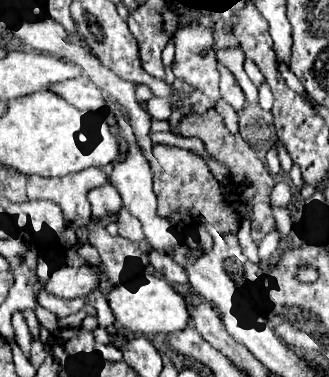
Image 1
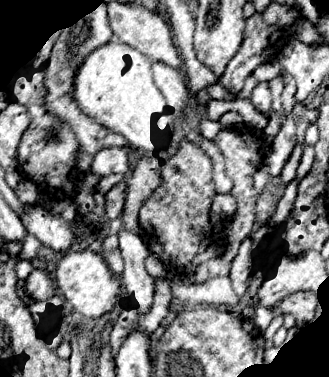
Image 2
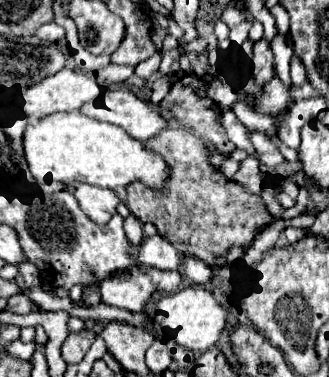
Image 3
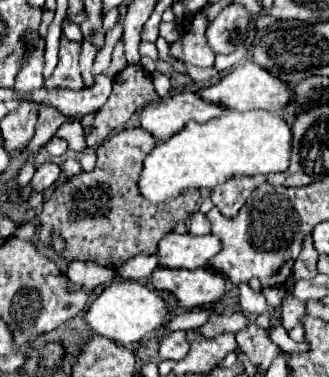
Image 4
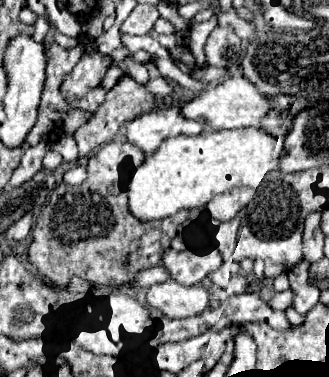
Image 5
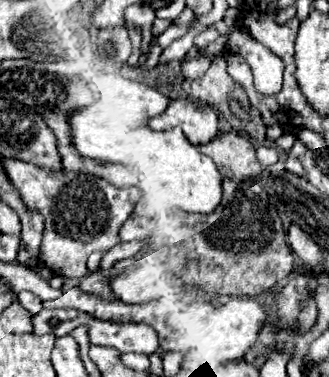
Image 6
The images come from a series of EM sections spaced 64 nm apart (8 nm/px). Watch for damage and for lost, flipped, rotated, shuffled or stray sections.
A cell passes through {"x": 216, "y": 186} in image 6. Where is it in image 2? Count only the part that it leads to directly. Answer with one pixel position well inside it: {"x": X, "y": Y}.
{"x": 112, "y": 82}

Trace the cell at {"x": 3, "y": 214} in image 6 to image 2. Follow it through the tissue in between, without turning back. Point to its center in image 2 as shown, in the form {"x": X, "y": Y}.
{"x": 12, "y": 122}

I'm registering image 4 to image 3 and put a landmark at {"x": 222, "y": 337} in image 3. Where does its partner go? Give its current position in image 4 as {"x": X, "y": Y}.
{"x": 100, "y": 329}

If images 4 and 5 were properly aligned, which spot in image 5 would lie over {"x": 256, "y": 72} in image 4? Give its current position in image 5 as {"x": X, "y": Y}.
{"x": 251, "y": 86}

